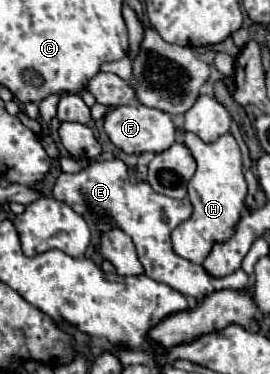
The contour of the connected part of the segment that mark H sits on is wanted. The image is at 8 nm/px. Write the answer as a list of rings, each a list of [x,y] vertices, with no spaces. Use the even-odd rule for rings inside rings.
[[[185,133],[183,139],[197,161],[197,171],[191,177],[189,191],[187,191],[187,197],[193,205],[193,213],[187,221],[175,227],[171,239],[173,239],[173,249],[179,257],[191,263],[203,263],[215,243],[225,243],[233,235],[235,225],[239,223],[245,211],[247,183],[243,177],[241,151],[231,133],[225,133],[223,137],[219,137],[219,141],[209,145],[203,143],[193,133]]]

